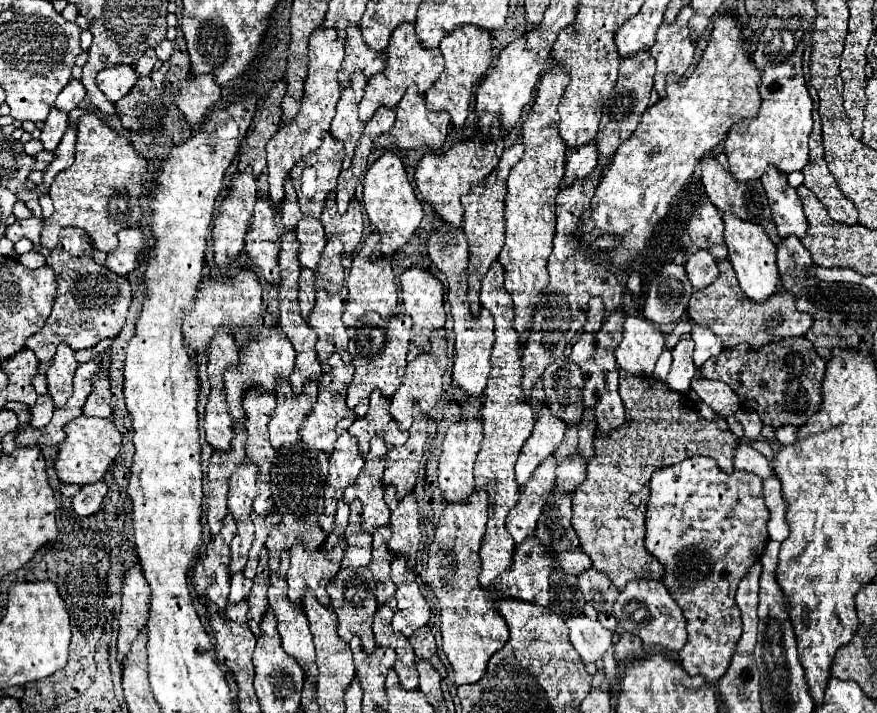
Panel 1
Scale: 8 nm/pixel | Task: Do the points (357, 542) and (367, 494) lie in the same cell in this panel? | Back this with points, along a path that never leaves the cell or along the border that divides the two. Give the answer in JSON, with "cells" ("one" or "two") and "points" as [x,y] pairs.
{"cells":"two","points":[[349,505],[352,504],[354,500],[360,500],[363,506],[363,512],[361,517],[362,530],[366,532],[366,534],[372,535]]}

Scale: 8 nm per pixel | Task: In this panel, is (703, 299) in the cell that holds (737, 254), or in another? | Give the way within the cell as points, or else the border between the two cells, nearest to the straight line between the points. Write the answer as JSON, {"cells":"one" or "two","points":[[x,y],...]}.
{"cells":"two","points":[[727,259],[732,263],[742,292],[752,302],[763,304],[766,300],[769,300],[771,295],[776,294],[780,288]]}

